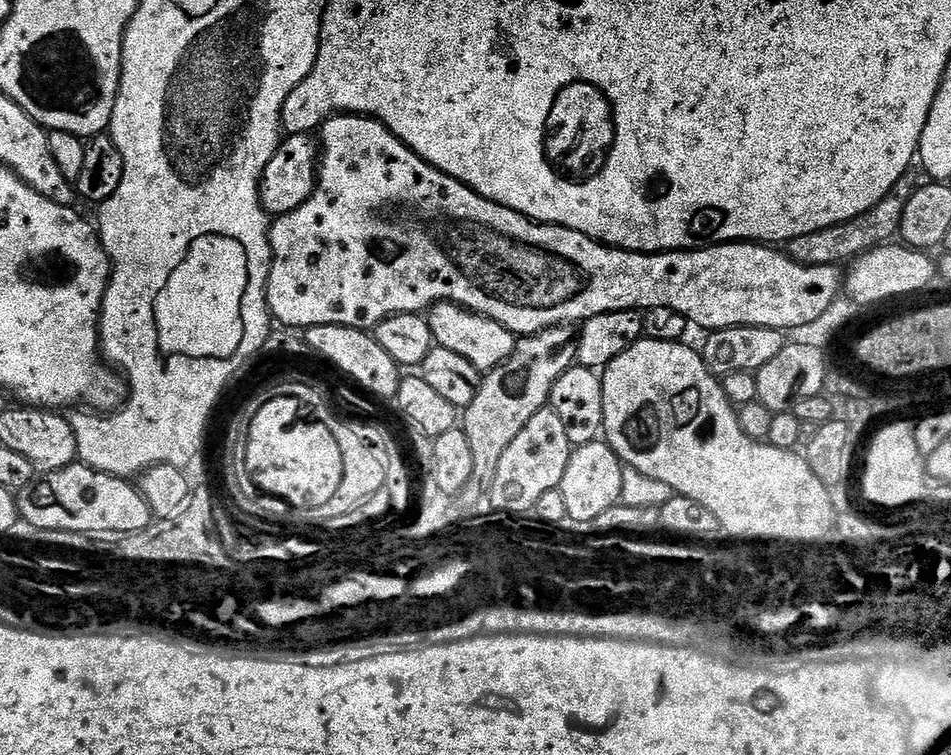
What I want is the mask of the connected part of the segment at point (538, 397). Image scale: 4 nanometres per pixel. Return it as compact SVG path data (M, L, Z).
M566 324L547 328L533 336L521 336L516 341L512 357L481 379L478 398L474 398L474 402L462 412L462 427L470 442L470 451L474 453L473 489L491 489L492 479L498 474L498 461L506 446L518 438L526 422L530 422L538 410L549 407L554 382L577 363L577 341L577 329Z

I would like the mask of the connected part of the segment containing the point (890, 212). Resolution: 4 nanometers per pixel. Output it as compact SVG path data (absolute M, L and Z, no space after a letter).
M911 175L903 176L889 190L886 198L879 200L873 208L865 208L862 214L849 216L846 222L832 225L829 232L820 232L820 235L807 236L797 240L795 243L788 241L788 255L794 260L799 260L801 264L840 266L843 265L843 260L851 262L857 256L863 256L864 253L872 251L873 248L889 243L899 233L903 211L906 210L907 203L914 191L912 179Z

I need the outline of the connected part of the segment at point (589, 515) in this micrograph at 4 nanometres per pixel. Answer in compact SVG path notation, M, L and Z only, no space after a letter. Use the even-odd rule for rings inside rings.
M597 438L577 444L570 454L570 462L566 462L566 474L562 474L560 493L566 502L568 520L571 523L587 526L594 522L606 510L610 510L622 498L622 474L626 465L618 458L618 454L607 442Z

